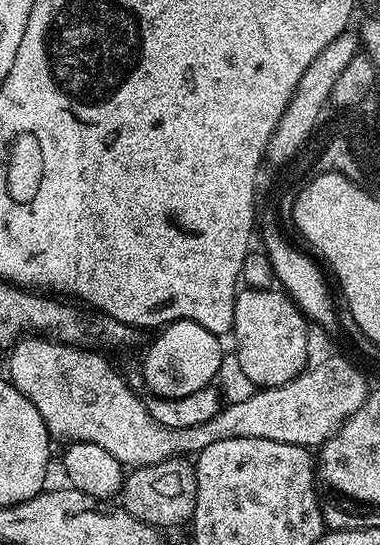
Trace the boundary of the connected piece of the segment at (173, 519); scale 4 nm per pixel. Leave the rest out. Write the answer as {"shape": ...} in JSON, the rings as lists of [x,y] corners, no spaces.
{"shape":[[[176,457],[148,467],[136,467],[124,478],[123,489],[119,492],[117,499],[118,502],[123,502],[120,503],[122,510],[137,517],[137,521],[148,523],[150,527],[164,529],[163,527],[179,527],[182,523],[190,524],[195,518],[197,505],[197,477],[194,462],[187,457]]]}

